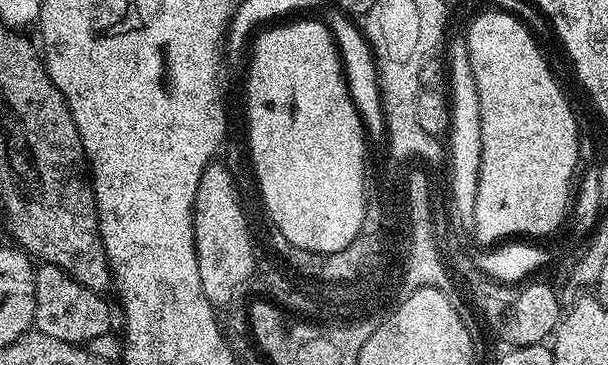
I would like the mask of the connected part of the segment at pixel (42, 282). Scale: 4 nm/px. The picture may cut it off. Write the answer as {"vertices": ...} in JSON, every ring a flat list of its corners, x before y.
{"vertices":[[45,263,37,266,34,274,36,283,36,307,34,325,44,335,55,339,75,343,88,342,98,335,111,332,110,309,106,306,106,297,93,293,88,287,76,283,63,269]]}

